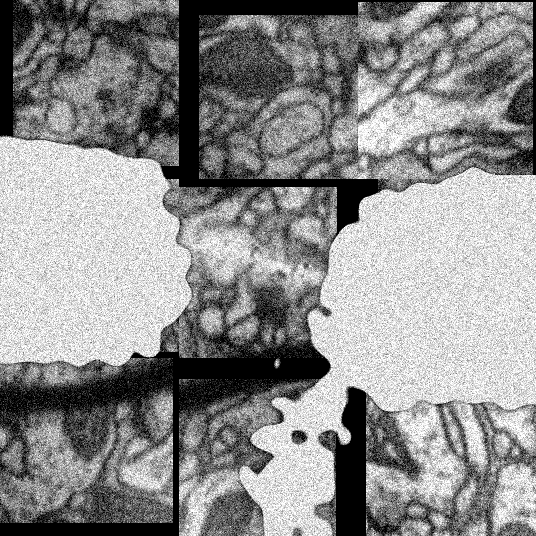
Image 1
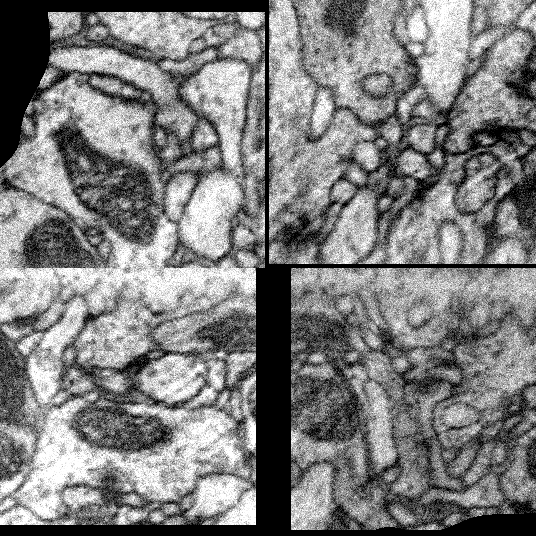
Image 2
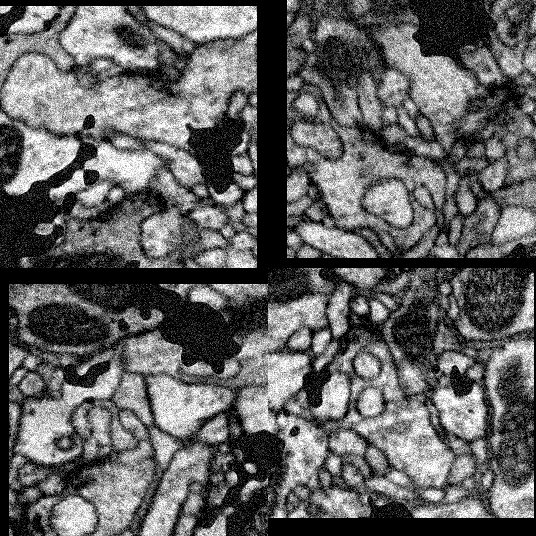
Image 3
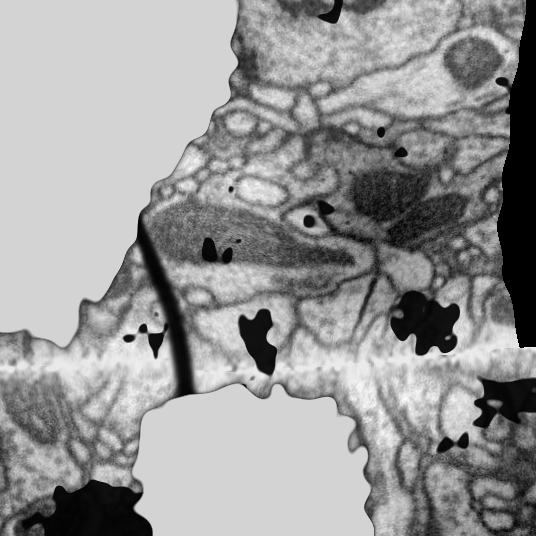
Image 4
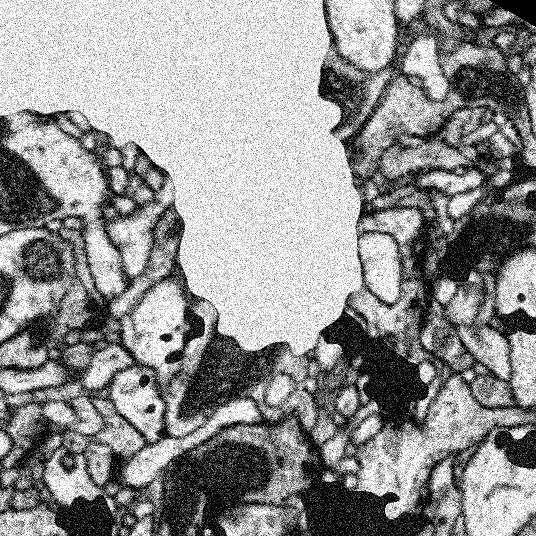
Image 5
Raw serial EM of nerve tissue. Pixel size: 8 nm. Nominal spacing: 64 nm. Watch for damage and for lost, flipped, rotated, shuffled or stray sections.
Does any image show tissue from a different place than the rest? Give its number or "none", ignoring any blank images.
none

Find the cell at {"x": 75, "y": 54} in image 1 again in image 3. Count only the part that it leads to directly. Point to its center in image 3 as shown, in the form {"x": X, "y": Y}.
{"x": 481, "y": 64}

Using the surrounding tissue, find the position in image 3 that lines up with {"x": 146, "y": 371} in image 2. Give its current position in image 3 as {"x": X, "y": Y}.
{"x": 452, "y": 427}

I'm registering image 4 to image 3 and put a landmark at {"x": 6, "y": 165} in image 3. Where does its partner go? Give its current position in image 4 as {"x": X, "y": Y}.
{"x": 459, "y": 78}

